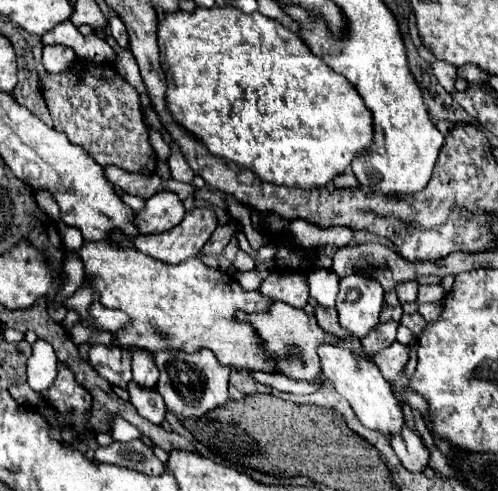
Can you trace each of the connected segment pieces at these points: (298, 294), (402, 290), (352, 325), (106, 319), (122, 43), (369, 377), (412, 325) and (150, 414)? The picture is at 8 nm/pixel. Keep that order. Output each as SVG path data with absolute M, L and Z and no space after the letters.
M274 272L262 282L260 292L268 298L304 308L308 302L308 278L304 272Z
M415 280L400 282L400 284L396 286L396 292L398 292L398 300L400 300L400 304L406 304L406 302L416 302L418 289L419 284Z
M364 272L340 278L340 292L336 298L340 324L356 338L362 338L380 322L382 296L382 284Z
M98 300L90 306L90 318L94 322L96 332L118 332L130 324L130 318L120 310L108 310Z
M118 16L110 18L110 34L116 38L120 48L128 48L128 38L126 38L126 26Z
M320 344L318 356L320 356L324 378L336 388L336 392L340 396L344 396L350 402L358 420L364 426L368 426L372 430L382 430L382 434L386 434L386 436L400 432L400 428L404 424L404 414L392 396L390 384L384 380L384 376L376 368L376 364L372 364L366 356L362 356L358 352L348 352L348 348L342 348L336 344Z
M404 314L402 320L400 320L400 324L408 326L408 328L418 336L418 334L424 330L426 320L424 320L420 314Z
M130 382L128 394L130 394L130 402L134 404L134 408L138 410L140 416L144 416L146 420L150 420L154 424L164 422L166 406L162 402L162 396L156 390L140 390L140 388L136 388L134 382Z

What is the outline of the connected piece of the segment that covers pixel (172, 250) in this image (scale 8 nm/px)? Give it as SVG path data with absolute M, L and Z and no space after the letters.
M196 206L196 208L188 210L184 220L178 226L174 226L172 230L136 236L134 246L140 252L144 252L144 254L148 254L148 256L152 256L156 260L162 260L162 262L168 262L168 264L180 264L182 260L188 260L188 258L200 254L200 250L204 248L204 244L210 240L212 232L216 230L216 226L218 226L218 218L216 218L214 210L208 208L208 206Z

